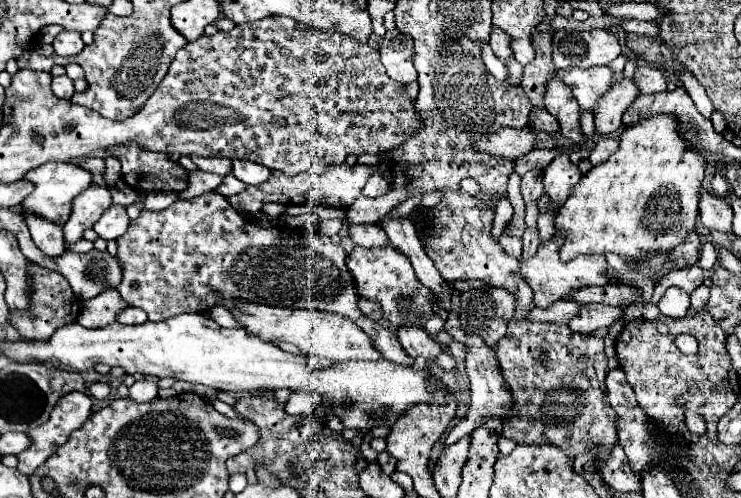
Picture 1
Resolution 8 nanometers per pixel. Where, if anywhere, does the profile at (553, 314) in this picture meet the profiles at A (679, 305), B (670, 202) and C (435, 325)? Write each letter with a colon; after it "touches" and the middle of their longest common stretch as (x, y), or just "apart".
A: apart
B: apart
C: apart

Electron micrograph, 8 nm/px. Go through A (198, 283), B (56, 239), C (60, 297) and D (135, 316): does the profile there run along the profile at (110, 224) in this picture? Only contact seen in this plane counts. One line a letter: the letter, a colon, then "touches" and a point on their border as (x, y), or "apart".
A: touches (125, 230)
B: apart
C: apart
D: apart

